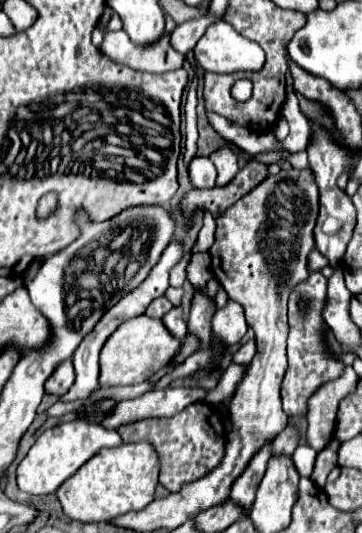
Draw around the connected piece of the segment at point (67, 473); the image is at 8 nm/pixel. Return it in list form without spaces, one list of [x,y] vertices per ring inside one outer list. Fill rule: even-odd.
[[[81,420],[75,422],[65,422],[55,428],[45,430],[27,456],[21,460],[17,468],[17,484],[23,492],[43,496],[43,494],[53,494],[67,478],[71,478],[89,458],[93,458],[101,448],[113,448],[121,444],[121,436],[115,430],[107,430],[101,424],[87,424]]]

